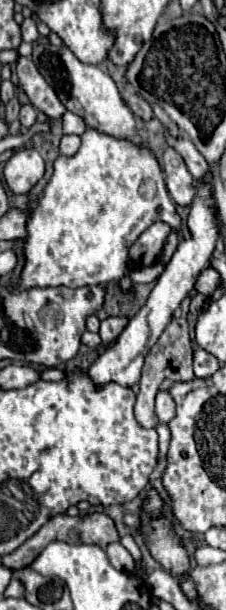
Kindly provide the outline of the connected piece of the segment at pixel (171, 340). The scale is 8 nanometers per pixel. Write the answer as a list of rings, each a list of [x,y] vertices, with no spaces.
[[[184,318],[172,320],[166,330],[162,332],[162,336],[158,338],[156,346],[150,348],[150,352],[146,354],[144,366],[142,366],[142,378],[140,378],[140,392],[136,398],[136,406],[134,406],[134,416],[138,420],[138,424],[142,428],[156,428],[158,420],[152,414],[154,412],[154,396],[162,384],[162,380],[172,380],[172,382],[188,382],[194,378],[192,374],[192,344],[190,344],[190,328],[188,322]]]

